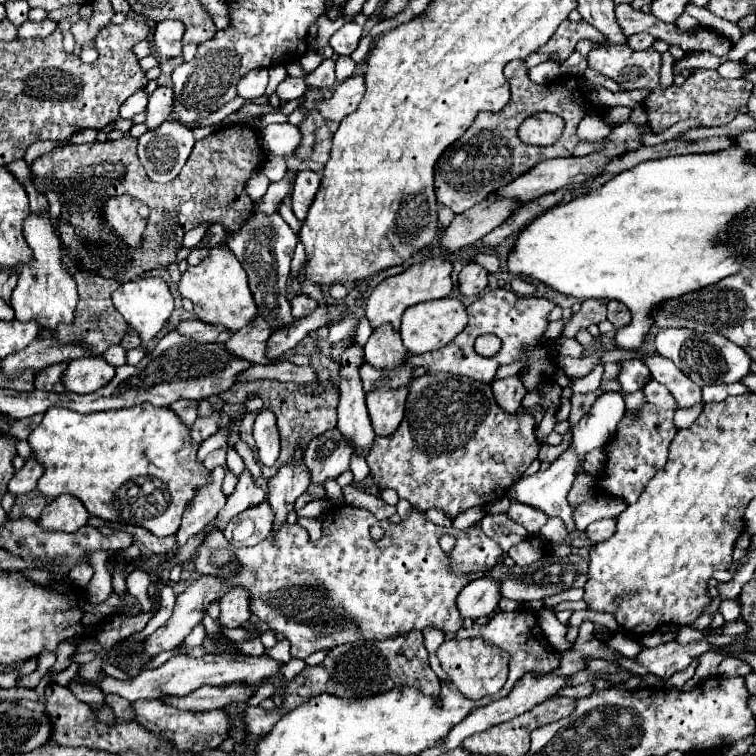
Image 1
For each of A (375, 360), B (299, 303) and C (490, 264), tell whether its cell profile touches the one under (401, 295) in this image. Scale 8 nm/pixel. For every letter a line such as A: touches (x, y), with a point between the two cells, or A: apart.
A: touches (387, 324)
B: apart
C: apart

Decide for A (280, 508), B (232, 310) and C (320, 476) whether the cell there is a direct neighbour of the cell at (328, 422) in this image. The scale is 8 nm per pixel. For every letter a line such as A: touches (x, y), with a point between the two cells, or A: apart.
A: touches (287, 464)
B: apart
C: touches (316, 437)

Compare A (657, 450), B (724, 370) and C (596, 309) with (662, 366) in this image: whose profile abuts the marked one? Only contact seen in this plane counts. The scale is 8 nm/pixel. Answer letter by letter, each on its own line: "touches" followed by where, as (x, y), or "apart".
A: touches (667, 389)
B: touches (679, 369)
C: apart

